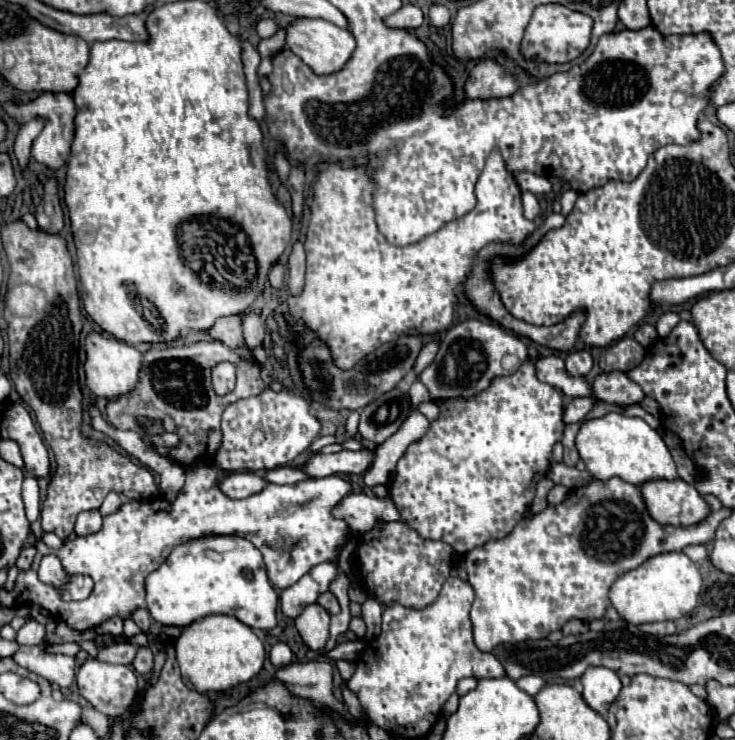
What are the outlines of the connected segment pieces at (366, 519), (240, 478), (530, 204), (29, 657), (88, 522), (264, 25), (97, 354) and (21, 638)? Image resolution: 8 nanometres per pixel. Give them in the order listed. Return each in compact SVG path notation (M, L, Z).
M349 493L335 507L333 517L343 519L353 533L363 535L373 529L375 521L399 521L399 511L393 501L365 493Z
M231 473L219 483L219 489L229 499L245 499L253 493L259 493L259 489L265 485L267 481L263 481L263 477L257 473Z
M529 191L523 193L523 211L525 211L525 217L527 217L529 221L533 221L533 219L540 214L538 198L535 197L533 193L529 193Z
M23 647L21 651L17 651L13 655L13 659L19 665L23 665L25 669L31 669L33 673L45 677L47 681L57 683L59 687L69 687L73 683L73 677L75 677L75 657L49 655L49 653L43 651L43 647Z
M83 511L77 517L75 523L75 533L77 535L91 535L101 529L101 513L99 511Z
M261 19L261 21L257 23L257 33L259 33L261 39L275 35L275 31L277 31L277 23L275 23L273 19Z
M89 333L85 339L85 351L87 351L87 361L85 361L85 381L87 387L91 389L93 395L105 397L105 399L115 399L121 393L127 393L135 387L135 381L139 379L139 361L141 361L141 351L135 349L133 345L127 345L115 337L103 335L103 333Z
M29 619L19 631L17 631L17 643L19 645L41 645L43 643L43 625L39 625L37 621Z

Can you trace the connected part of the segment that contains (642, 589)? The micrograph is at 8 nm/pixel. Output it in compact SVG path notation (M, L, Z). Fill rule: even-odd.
M661 553L647 559L639 569L621 575L609 591L611 605L617 609L621 619L643 625L653 621L675 621L689 615L699 599L701 575L697 565L685 553Z

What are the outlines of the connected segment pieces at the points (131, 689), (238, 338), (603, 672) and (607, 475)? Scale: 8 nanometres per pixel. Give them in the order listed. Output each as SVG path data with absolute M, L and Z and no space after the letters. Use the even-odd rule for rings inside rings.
M87 659L77 671L79 693L107 717L119 717L137 695L137 675L127 665Z
M243 313L219 317L213 323L213 327L209 327L205 333L209 337L217 337L229 349L245 349L247 347L245 339L243 339Z
M591 667L581 677L581 683L583 699L587 701L587 705L605 717L609 705L619 697L621 691L619 675L607 667Z
M607 413L597 419L581 423L577 433L577 449L587 465L587 471L601 481L619 477L631 485L641 485L653 479L675 479L677 469L663 437L651 429L639 417L627 417L621 413Z

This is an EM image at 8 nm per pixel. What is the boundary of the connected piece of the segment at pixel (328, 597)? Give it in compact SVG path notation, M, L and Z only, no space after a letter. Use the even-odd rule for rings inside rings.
M321 593L317 603L329 613L329 615L337 615L339 613L339 603L337 603L337 597L333 593Z

